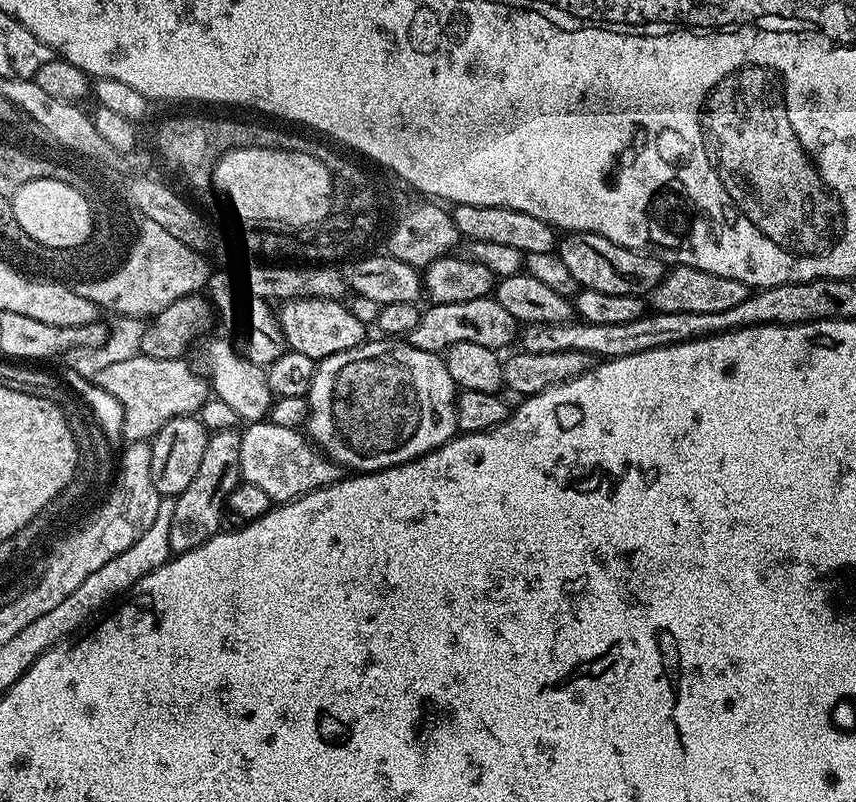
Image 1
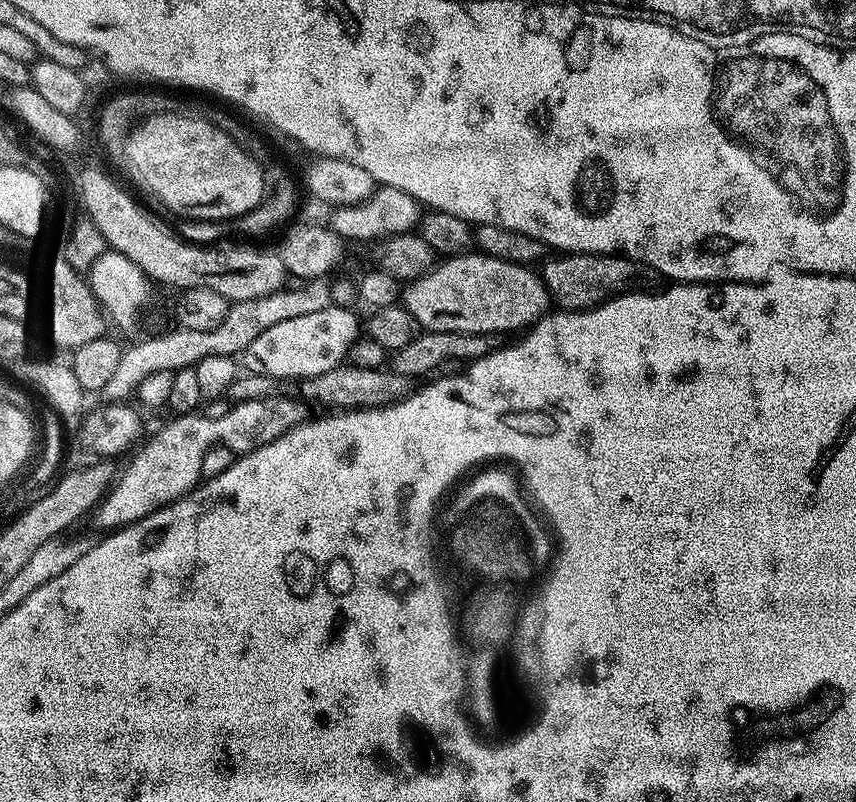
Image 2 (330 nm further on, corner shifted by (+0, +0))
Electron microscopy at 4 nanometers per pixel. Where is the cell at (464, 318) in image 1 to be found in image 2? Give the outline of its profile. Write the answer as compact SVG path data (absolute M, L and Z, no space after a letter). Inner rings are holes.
M335 306L326 310L317 310L315 314L301 314L287 322L278 322L270 330L262 330L254 342L242 354L245 369L254 374L265 372L273 381L293 380L299 382L307 376L326 374L334 366L345 363L350 346L361 335L362 324L356 321L357 313L350 308Z

